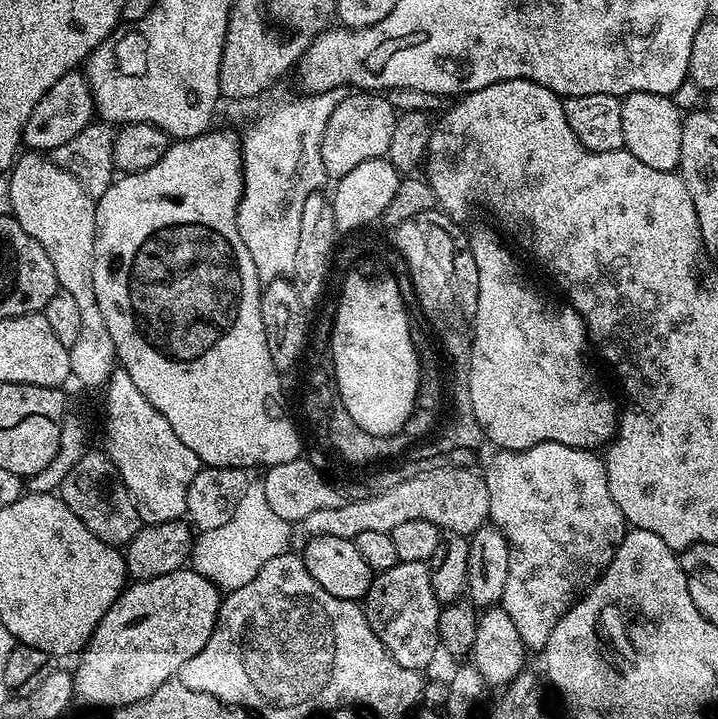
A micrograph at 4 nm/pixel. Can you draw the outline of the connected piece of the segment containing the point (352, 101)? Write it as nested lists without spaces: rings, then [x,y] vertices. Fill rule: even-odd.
[[[350,94],[345,100],[338,102],[322,134],[325,177],[339,178],[350,174],[350,170],[354,170],[358,162],[370,162],[387,157],[397,115],[396,109],[380,94]]]

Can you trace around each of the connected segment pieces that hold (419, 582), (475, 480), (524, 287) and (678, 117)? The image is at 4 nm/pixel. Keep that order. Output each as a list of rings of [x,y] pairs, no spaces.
[[[400,562],[390,570],[375,573],[362,607],[370,630],[398,666],[424,670],[427,664],[433,663],[435,648],[439,646],[438,618],[442,606],[434,598],[432,570],[428,564]]]
[[[441,466],[436,470],[429,472],[420,472],[416,477],[410,478],[409,481],[401,482],[398,486],[393,486],[390,490],[382,490],[374,496],[365,495],[362,500],[352,500],[343,502],[334,509],[317,510],[314,514],[309,514],[302,522],[302,528],[308,531],[309,537],[314,536],[333,536],[334,538],[346,538],[352,540],[362,530],[382,530],[390,532],[394,526],[399,526],[402,522],[411,522],[413,518],[423,518],[425,522],[434,522],[444,532],[457,532],[463,536],[471,537],[482,525],[489,523],[490,517],[490,490],[486,490],[486,482],[479,471],[472,472],[471,467],[450,468]]]
[[[476,228],[472,232],[466,244],[467,251],[472,252],[474,263],[478,266],[478,310],[476,319],[471,325],[472,335],[472,357],[470,358],[470,370],[468,371],[468,385],[470,386],[470,402],[474,402],[474,418],[478,418],[480,428],[484,431],[485,437],[493,440],[500,450],[510,452],[521,452],[535,444],[542,442],[558,442],[571,448],[587,448],[589,450],[600,450],[611,444],[613,436],[616,435],[618,423],[618,408],[612,405],[610,397],[604,393],[604,388],[600,384],[592,381],[592,372],[588,369],[588,364],[584,361],[584,351],[590,348],[588,339],[588,327],[584,324],[579,312],[571,306],[560,304],[547,304],[542,297],[536,293],[536,288],[524,277],[524,272],[520,269],[520,264],[516,261],[516,256],[491,232],[488,228]]]
[[[629,92],[620,102],[620,133],[624,148],[638,162],[646,162],[654,170],[675,172],[682,154],[682,112],[676,109],[672,96],[659,96],[649,92]]]

